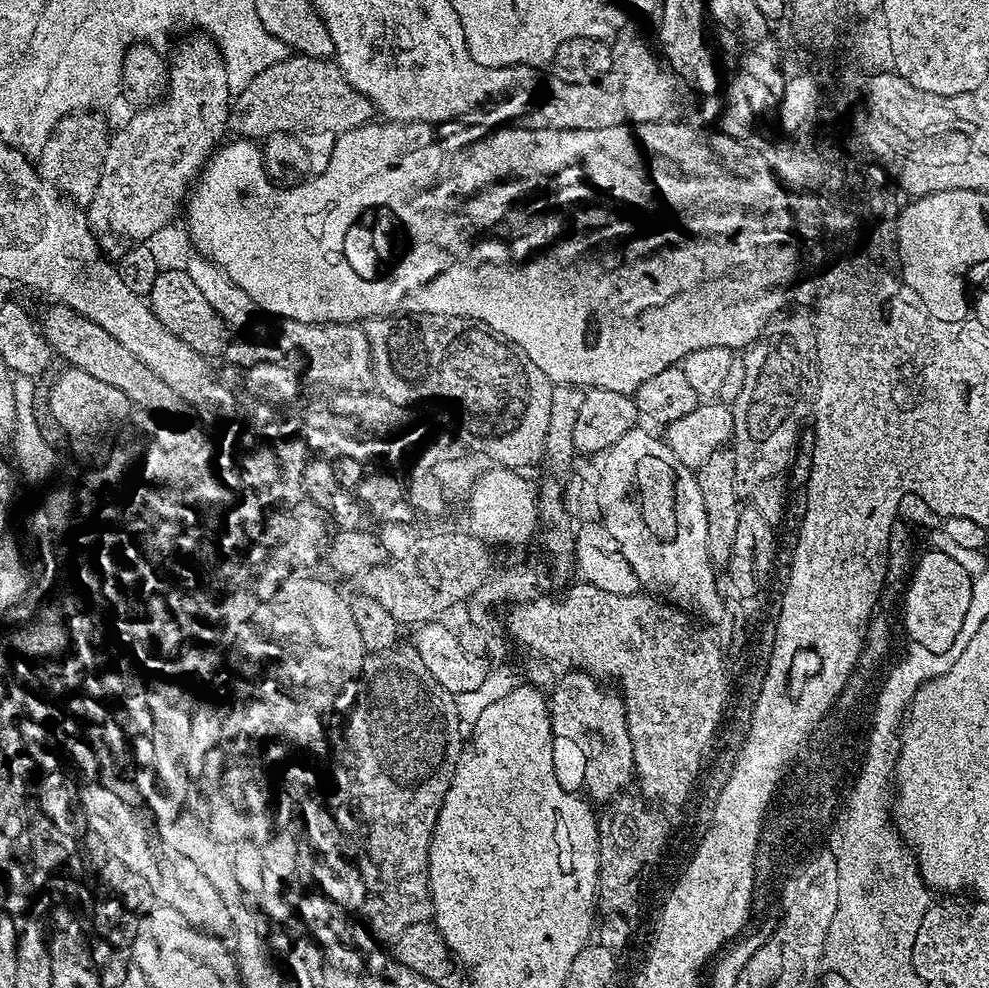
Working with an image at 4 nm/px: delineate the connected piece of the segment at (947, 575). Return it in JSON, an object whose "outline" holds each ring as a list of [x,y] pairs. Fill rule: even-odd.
{"outline":[[[928,552],[920,561],[915,561],[914,567],[911,569],[910,578],[912,581],[908,584],[908,589],[904,592],[904,628],[908,631],[907,639],[909,641],[918,642],[921,646],[926,646],[927,650],[933,651],[937,656],[943,652],[948,652],[950,646],[954,646],[954,638],[958,638],[958,630],[962,630],[962,621],[966,619],[966,610],[970,606],[970,590],[972,589],[972,576],[967,572],[958,561],[952,556],[947,556],[944,552]]]}

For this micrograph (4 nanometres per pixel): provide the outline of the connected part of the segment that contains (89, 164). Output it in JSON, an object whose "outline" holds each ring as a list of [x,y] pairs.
{"outline":[[[100,114],[63,116],[38,153],[41,180],[51,184],[71,203],[87,206],[94,198],[94,190],[98,190],[98,178],[102,178],[102,162],[106,162],[109,139],[110,127]]]}

